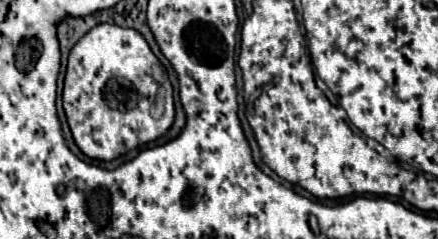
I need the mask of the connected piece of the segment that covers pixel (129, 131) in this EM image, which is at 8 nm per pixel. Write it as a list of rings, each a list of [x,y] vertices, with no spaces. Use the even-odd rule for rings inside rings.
[[[97,24],[73,46],[63,86],[63,108],[75,144],[85,156],[97,160],[113,160],[141,144],[157,140],[169,130],[175,118],[173,88],[163,64],[137,30],[115,24]],[[111,78],[133,82],[137,90],[135,108],[117,110],[109,106],[103,90]],[[157,108],[163,108],[161,118],[157,118]]]

